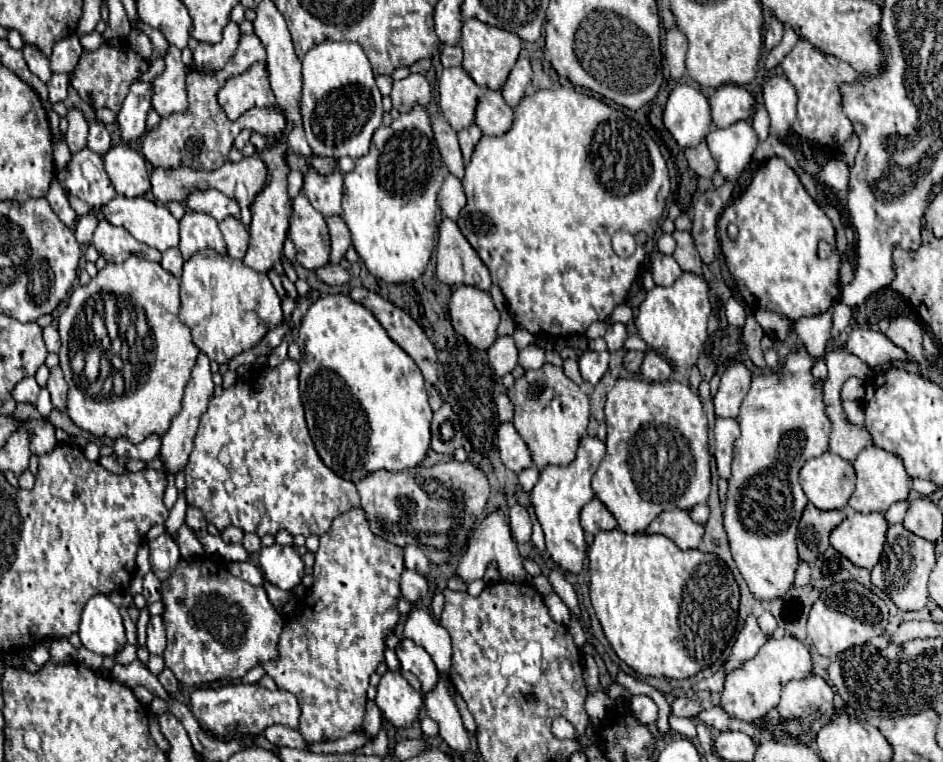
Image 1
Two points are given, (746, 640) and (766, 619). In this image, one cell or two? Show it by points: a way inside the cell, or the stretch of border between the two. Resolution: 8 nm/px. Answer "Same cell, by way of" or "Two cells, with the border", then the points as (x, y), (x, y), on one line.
Two cells, with the border (757, 614), (757, 619), (760, 628), (762, 629), (762, 632), (764, 632), (764, 634), (767, 637), (769, 637)

